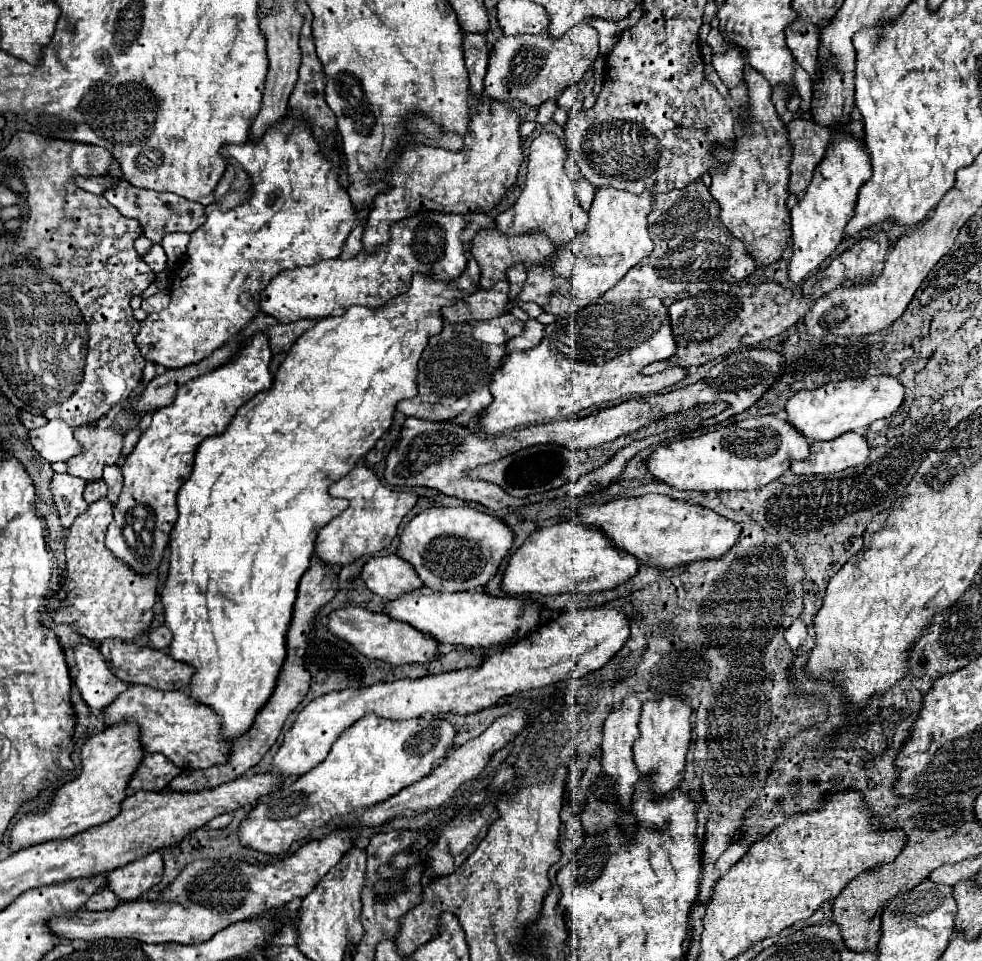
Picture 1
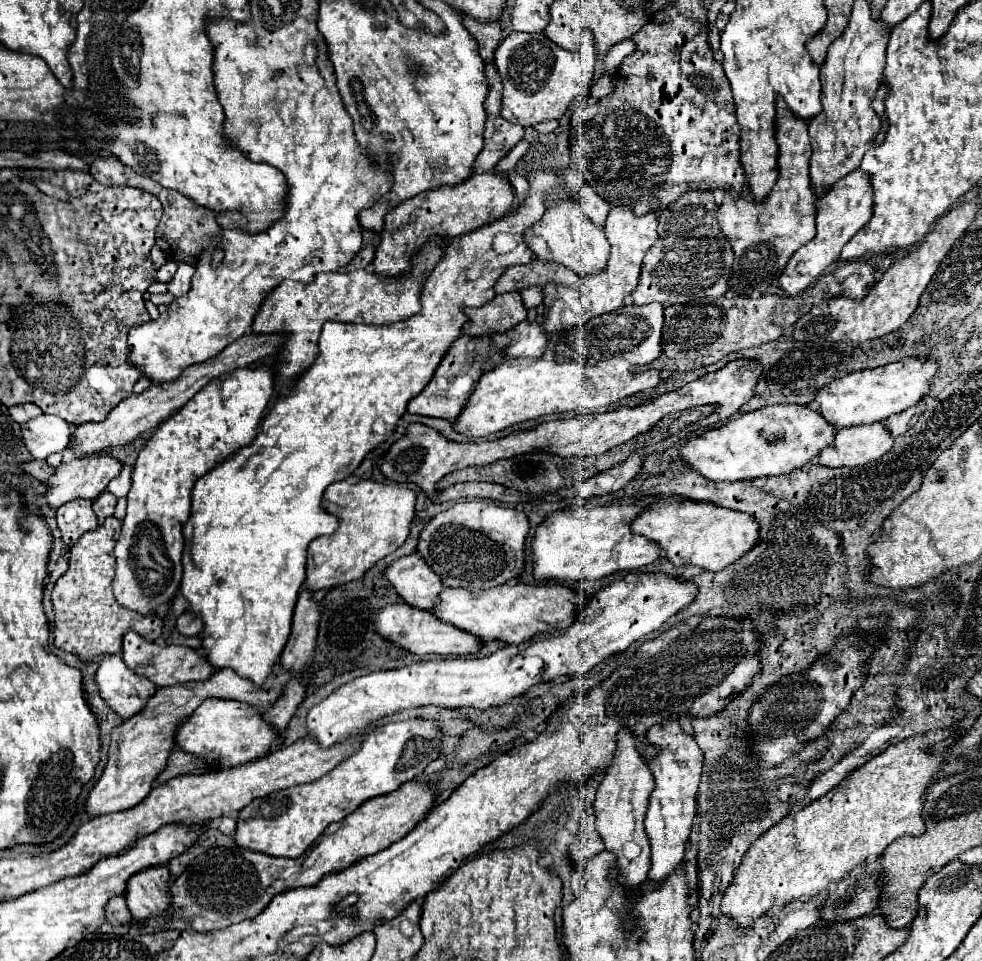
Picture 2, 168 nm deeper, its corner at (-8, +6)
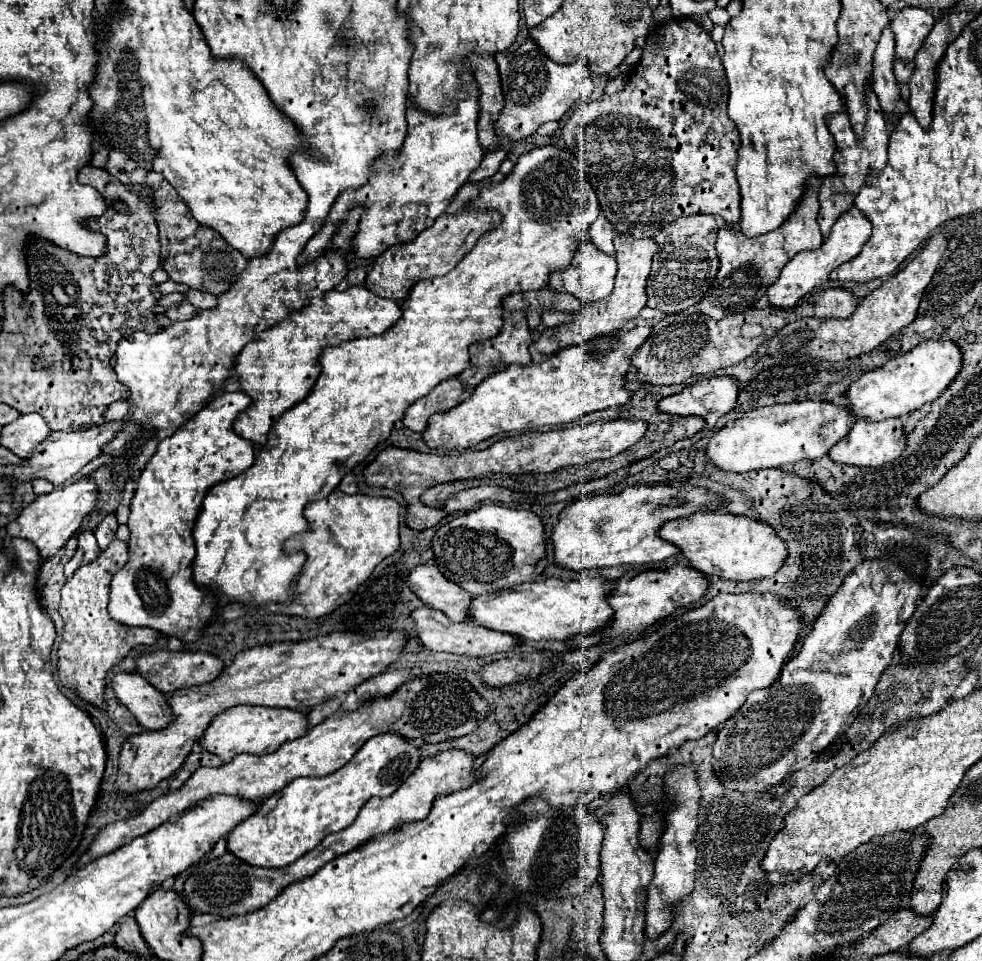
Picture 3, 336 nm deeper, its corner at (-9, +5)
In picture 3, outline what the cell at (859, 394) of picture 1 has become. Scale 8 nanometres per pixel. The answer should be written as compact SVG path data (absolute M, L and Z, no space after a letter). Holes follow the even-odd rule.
M925 340L917 344L913 350L889 360L887 364L865 372L857 382L851 384L847 398L851 404L847 406L853 410L855 416L863 420L885 420L885 418L899 418L911 414L913 410L921 408L927 402L939 398L955 376L961 370L963 354L959 346L951 340Z

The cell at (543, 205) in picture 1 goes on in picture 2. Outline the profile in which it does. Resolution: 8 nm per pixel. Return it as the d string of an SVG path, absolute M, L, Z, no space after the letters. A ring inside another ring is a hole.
M564 181L558 185L558 197L546 201L546 213L544 213L544 217L542 217L538 223L534 223L532 227L528 227L528 229L524 231L524 243L530 247L532 253L536 253L538 259L550 259L550 261L562 263L562 265L570 267L570 269L572 269L576 275L580 275L580 277L584 277L584 275L594 275L594 273L602 271L602 269L606 267L606 259L608 259L608 255L610 255L610 243L608 243L608 239L606 239L602 227L594 225L594 223L584 215L582 203L576 201L576 199L568 193L568 187L566 187Z

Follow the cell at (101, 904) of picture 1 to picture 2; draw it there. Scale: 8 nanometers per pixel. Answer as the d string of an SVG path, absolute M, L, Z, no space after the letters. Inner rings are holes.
M116 895L116 897L112 897L112 899L108 901L108 905L106 905L106 919L108 919L108 923L110 923L112 927L130 923L132 915L130 915L130 911L128 911L128 907L126 907L124 895Z

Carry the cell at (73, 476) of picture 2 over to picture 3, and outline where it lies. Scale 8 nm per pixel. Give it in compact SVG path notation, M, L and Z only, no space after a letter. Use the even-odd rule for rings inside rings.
M81 478L79 482L63 488L63 490L53 490L51 494L39 496L35 502L31 502L13 522L7 524L7 536L5 536L5 546L9 546L9 542L13 538L25 538L29 542L33 542L39 550L39 554L43 558L53 558L63 546L65 542L79 530L83 518L93 510L93 506L97 504L97 492L95 492L95 484L91 484L91 478Z

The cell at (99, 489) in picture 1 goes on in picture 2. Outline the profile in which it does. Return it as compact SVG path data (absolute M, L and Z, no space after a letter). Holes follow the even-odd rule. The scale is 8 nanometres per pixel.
M104 491L104 495L94 501L94 513L96 513L98 521L102 523L108 515L112 515L114 507L116 507L116 497L110 491Z

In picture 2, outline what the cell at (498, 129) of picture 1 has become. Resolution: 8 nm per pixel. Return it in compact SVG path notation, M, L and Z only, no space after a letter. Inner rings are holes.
M488 171L472 173L460 185L438 187L436 191L424 191L412 199L402 201L384 217L384 229L380 233L380 243L372 261L372 269L380 275L400 275L410 269L410 259L416 249L428 241L432 235L456 237L462 233L476 231L500 217L504 217L514 205L514 191L506 175Z

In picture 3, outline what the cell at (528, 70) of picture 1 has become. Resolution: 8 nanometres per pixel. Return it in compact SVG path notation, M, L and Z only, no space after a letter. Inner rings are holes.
M527 40L511 52L501 52L495 56L497 70L501 76L501 88L505 96L505 108L495 124L497 136L509 136L511 142L519 142L531 136L541 124L549 120L561 120L561 116L583 98L593 92L593 80L589 74L589 62L579 58L573 64L561 66L549 60L535 42Z

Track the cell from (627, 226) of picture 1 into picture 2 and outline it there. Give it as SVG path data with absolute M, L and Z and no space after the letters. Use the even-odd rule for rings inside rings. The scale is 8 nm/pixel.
M616 205L610 209L606 217L606 237L612 245L610 259L606 271L600 271L598 275L588 275L582 277L578 287L566 287L564 283L548 283L542 287L544 301L546 301L546 331L560 331L576 325L584 325L596 315L610 313L624 305L626 297L632 293L632 289L638 285L638 275L640 275L640 265L646 255L646 251L658 241L658 217L654 211L648 211L646 215L636 215L632 207L628 205Z

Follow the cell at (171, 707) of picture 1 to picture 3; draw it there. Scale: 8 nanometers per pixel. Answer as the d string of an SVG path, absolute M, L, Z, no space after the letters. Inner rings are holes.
M233 706L211 722L211 726L201 736L199 744L217 754L223 762L231 762L237 754L271 754L283 742L295 740L309 730L307 716L299 710L283 710L283 708L265 708L265 706Z

